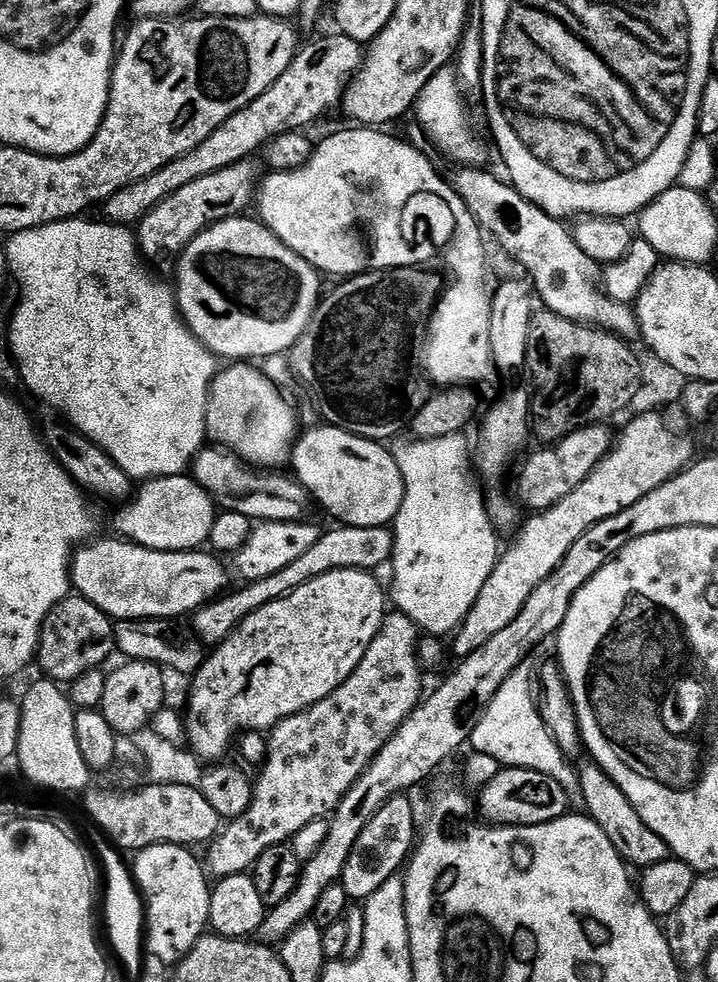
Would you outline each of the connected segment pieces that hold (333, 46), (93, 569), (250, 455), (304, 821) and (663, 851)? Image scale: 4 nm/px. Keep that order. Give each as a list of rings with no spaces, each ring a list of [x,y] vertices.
[[[335,35],[324,36],[321,40],[314,41],[313,44],[305,43],[297,51],[290,66],[282,74],[282,78],[278,78],[278,82],[274,82],[274,86],[270,86],[261,96],[254,98],[254,102],[250,102],[250,106],[246,106],[242,110],[238,110],[238,114],[226,118],[226,122],[222,122],[222,126],[218,126],[218,130],[214,130],[214,134],[210,134],[210,138],[206,138],[206,142],[198,142],[198,146],[194,146],[194,150],[190,150],[190,154],[182,154],[182,158],[162,166],[162,170],[158,170],[150,178],[139,180],[118,190],[118,194],[114,194],[106,202],[107,219],[111,223],[121,226],[139,225],[140,219],[148,215],[150,209],[158,202],[170,198],[170,194],[174,194],[174,190],[182,190],[182,186],[190,186],[190,182],[198,182],[198,178],[206,178],[206,174],[214,174],[218,170],[226,170],[235,164],[245,163],[249,158],[252,158],[248,156],[254,155],[255,152],[257,155],[266,142],[287,132],[299,132],[307,129],[307,124],[314,123],[323,112],[330,111],[335,104],[337,107],[341,103],[348,81],[360,70],[362,44],[361,41],[352,40],[346,35]]]
[[[93,539],[77,547],[70,560],[71,587],[113,621],[187,617],[225,591],[224,568],[211,551],[159,552],[115,539]]]
[[[232,362],[224,367],[217,371],[216,377],[212,380],[212,387],[208,389],[207,439],[223,446],[228,452],[250,465],[270,466],[266,464],[278,463],[280,452],[289,453],[298,436],[295,410],[280,397],[279,390],[256,369],[256,366],[248,362]]]
[[[393,611],[391,614],[385,615],[382,626],[374,638],[374,642],[370,642],[366,654],[362,654],[362,662],[358,662],[358,666],[350,674],[350,678],[346,678],[346,682],[342,682],[342,686],[338,686],[338,690],[334,690],[329,696],[322,698],[322,702],[318,702],[315,706],[309,708],[307,712],[299,712],[290,718],[281,720],[275,728],[271,729],[270,735],[267,737],[268,757],[259,769],[259,772],[261,771],[260,777],[255,777],[252,789],[252,801],[246,810],[246,814],[236,820],[227,821],[216,839],[207,845],[208,864],[206,860],[206,872],[209,877],[216,880],[225,880],[228,876],[238,876],[247,873],[249,869],[255,866],[258,858],[267,848],[275,844],[289,843],[292,837],[298,834],[298,830],[302,830],[302,826],[307,826],[308,823],[315,820],[331,817],[336,807],[342,802],[342,798],[354,786],[354,782],[358,782],[358,778],[367,770],[370,762],[382,750],[382,746],[386,746],[386,742],[390,742],[390,738],[400,729],[402,722],[415,710],[416,705],[422,699],[422,691],[420,692],[420,671],[422,671],[422,665],[418,659],[418,645],[421,635],[420,629],[416,627],[413,620],[406,618],[401,612]]]
[[[587,763],[579,765],[578,768],[582,786],[582,807],[585,808],[583,811],[588,819],[593,820],[600,827],[602,834],[606,834],[606,838],[610,838],[614,850],[618,850],[622,859],[637,870],[650,868],[669,859],[670,853],[666,842],[662,838],[658,838],[658,834],[654,834],[654,830],[650,830],[650,826],[646,826],[646,822],[642,822],[638,810],[632,805],[630,798],[626,798],[626,794],[622,794],[620,787],[600,769],[599,764]]]

